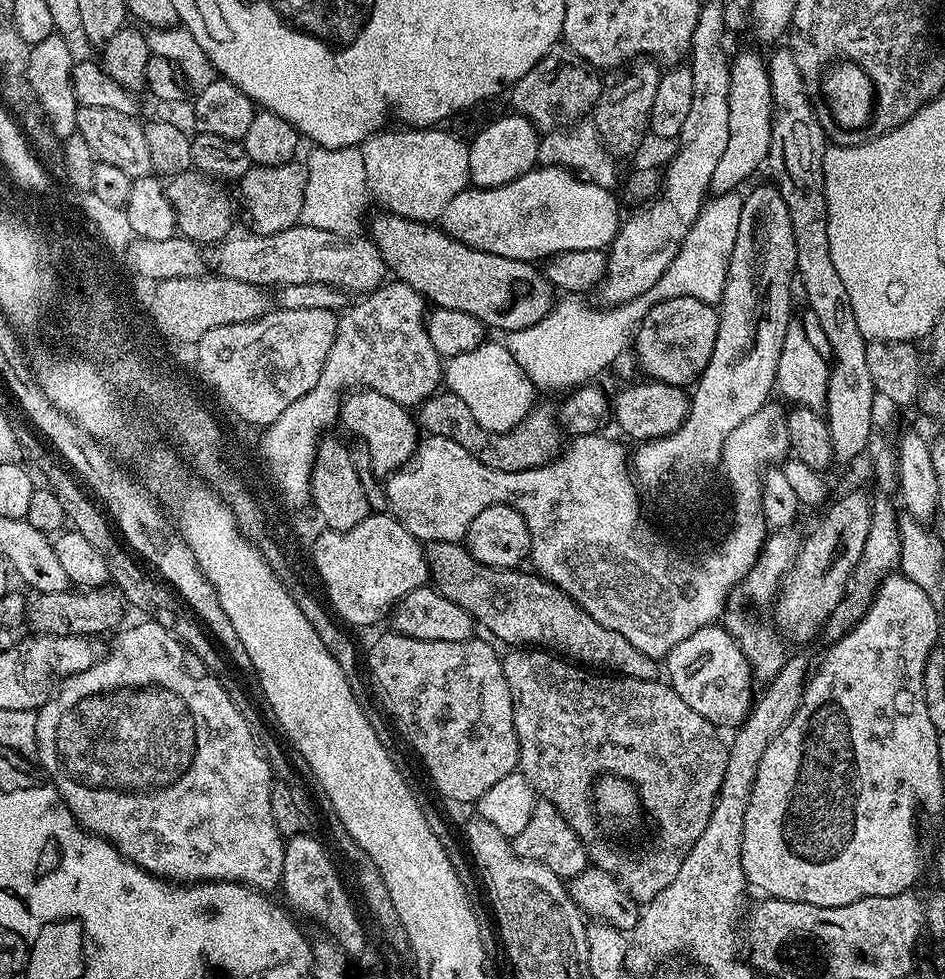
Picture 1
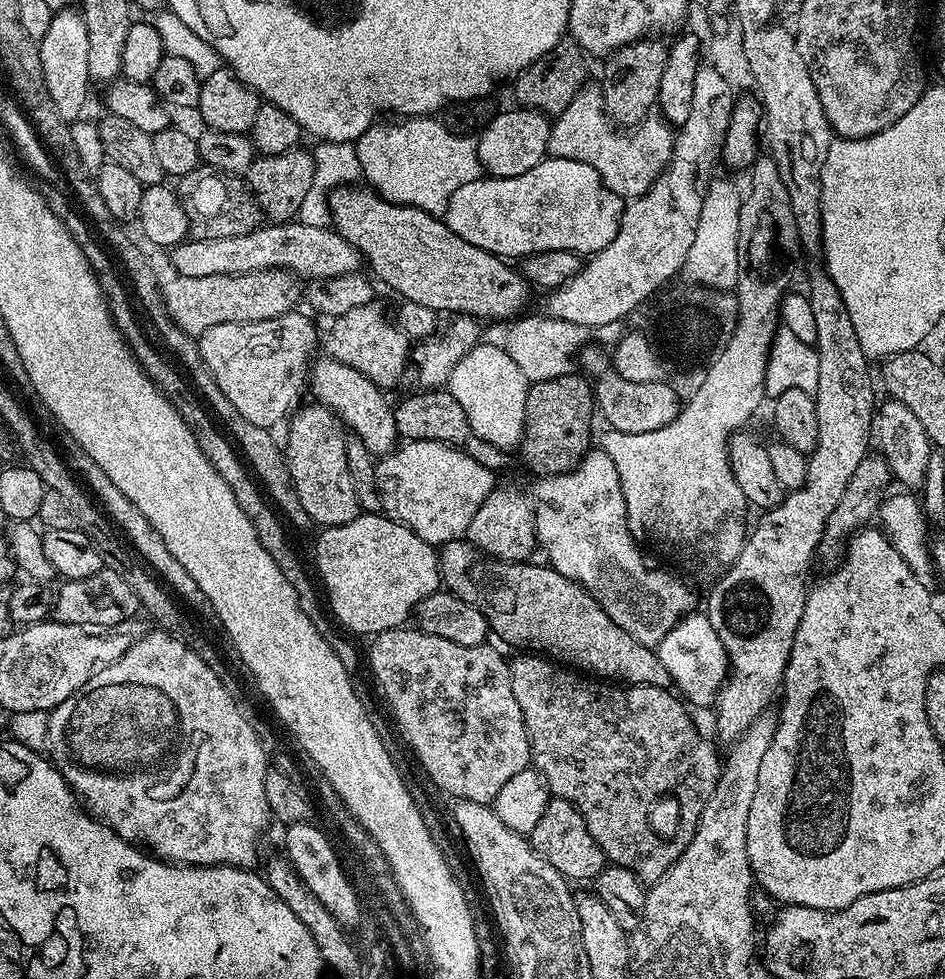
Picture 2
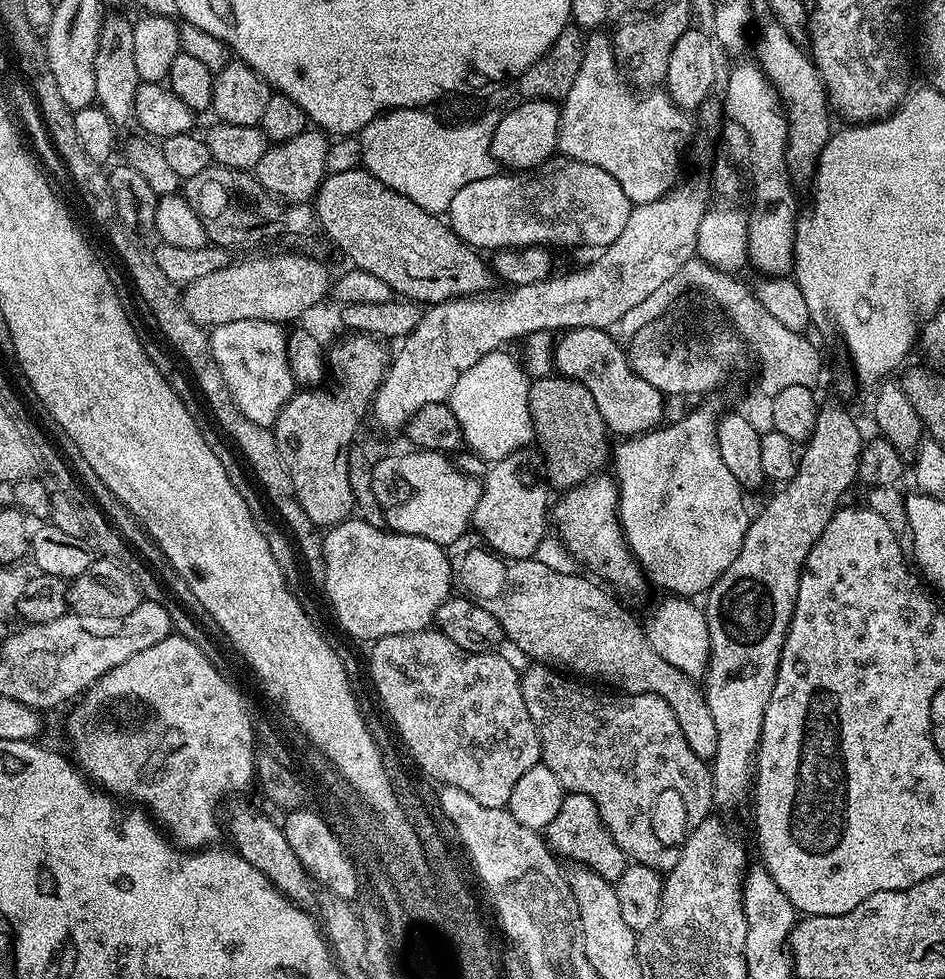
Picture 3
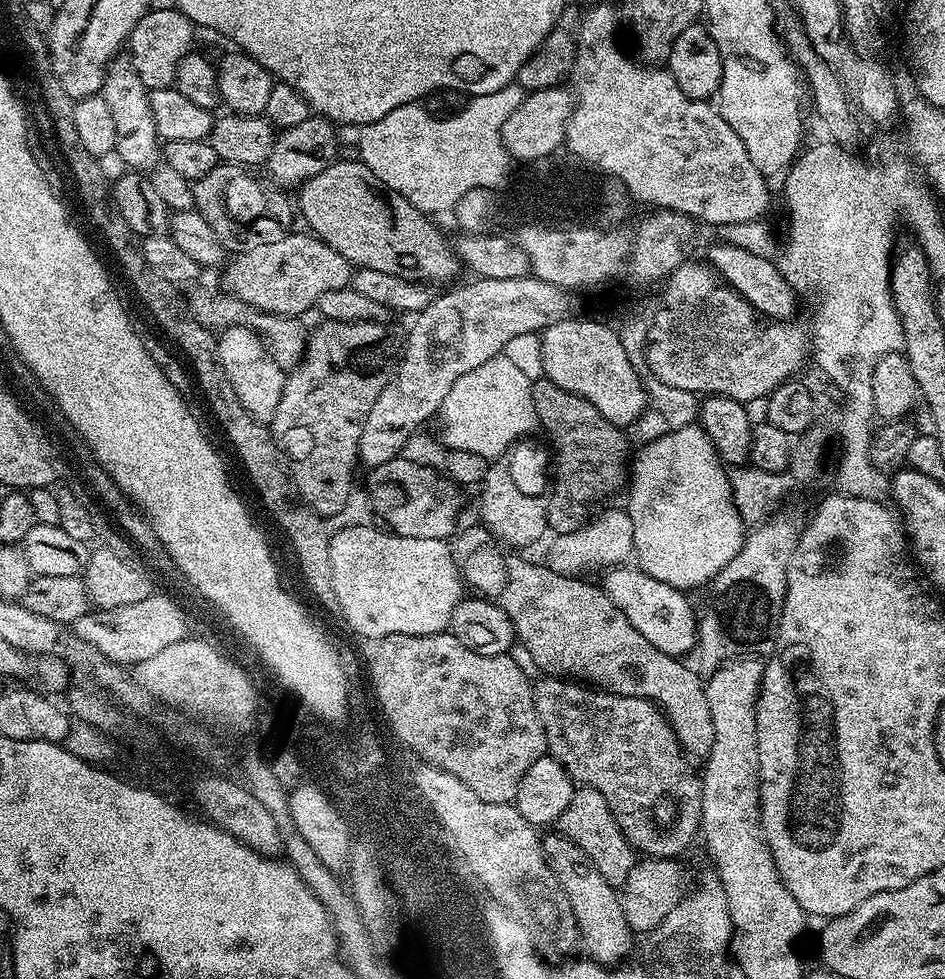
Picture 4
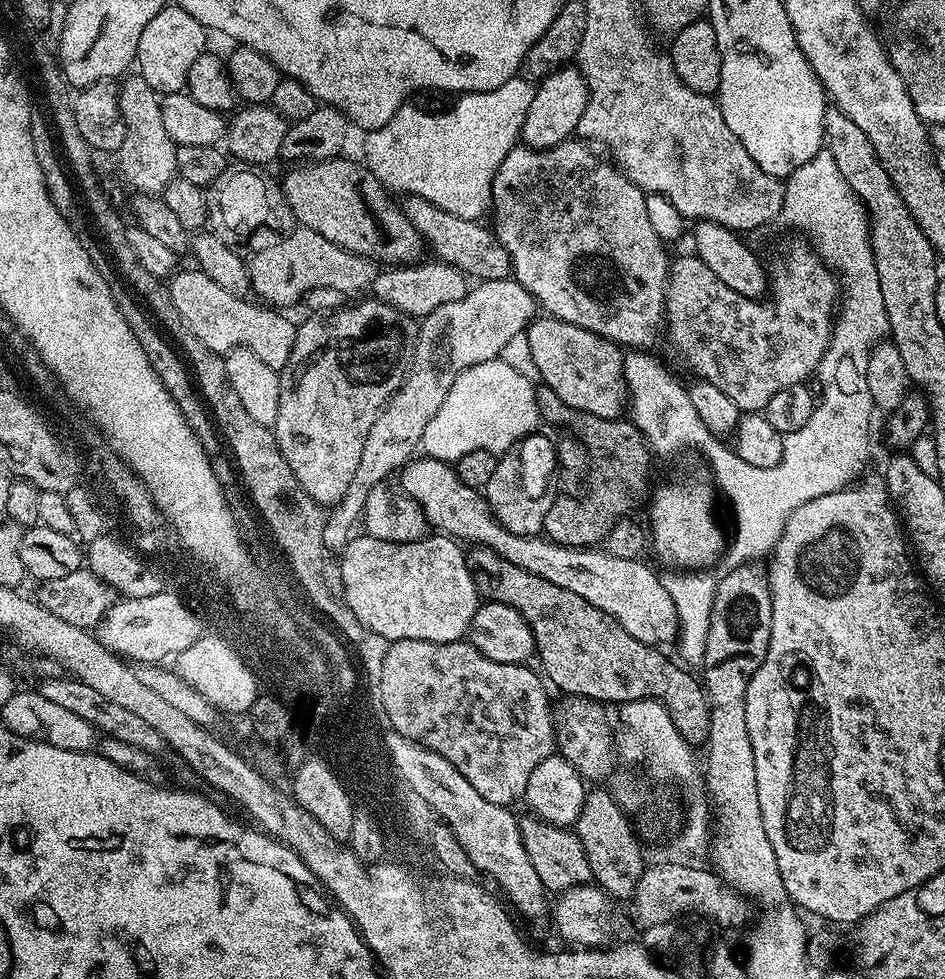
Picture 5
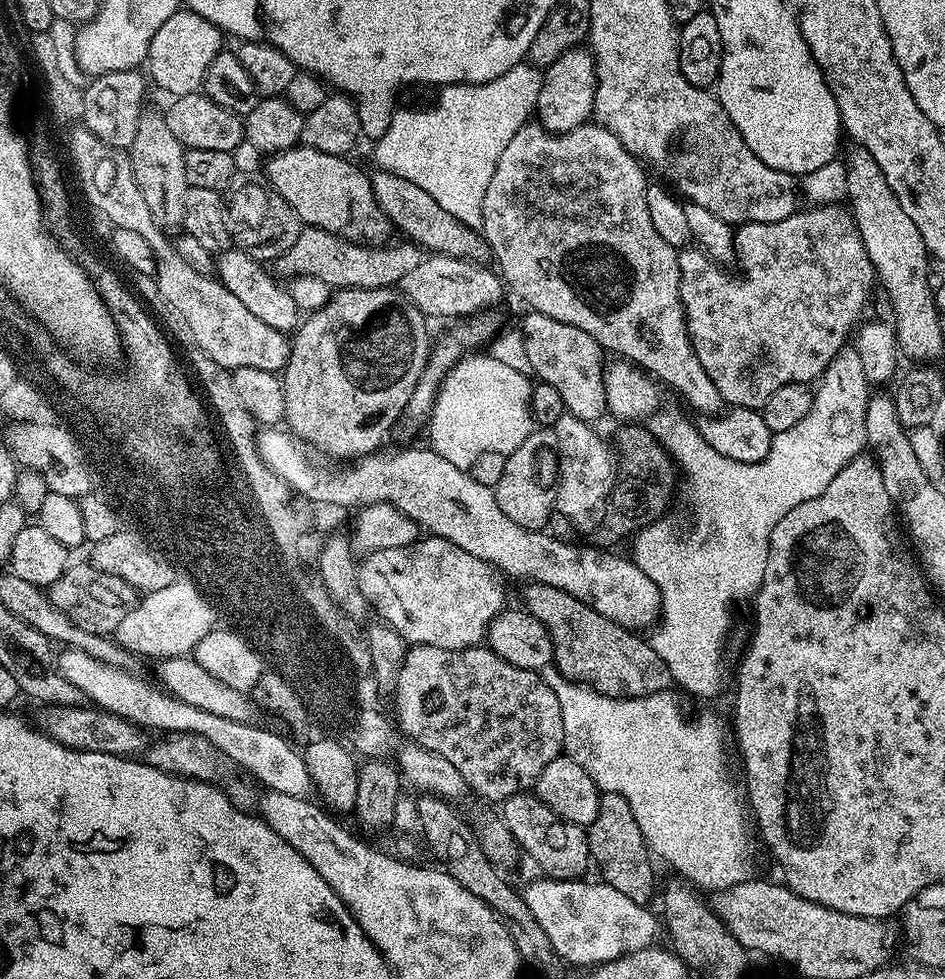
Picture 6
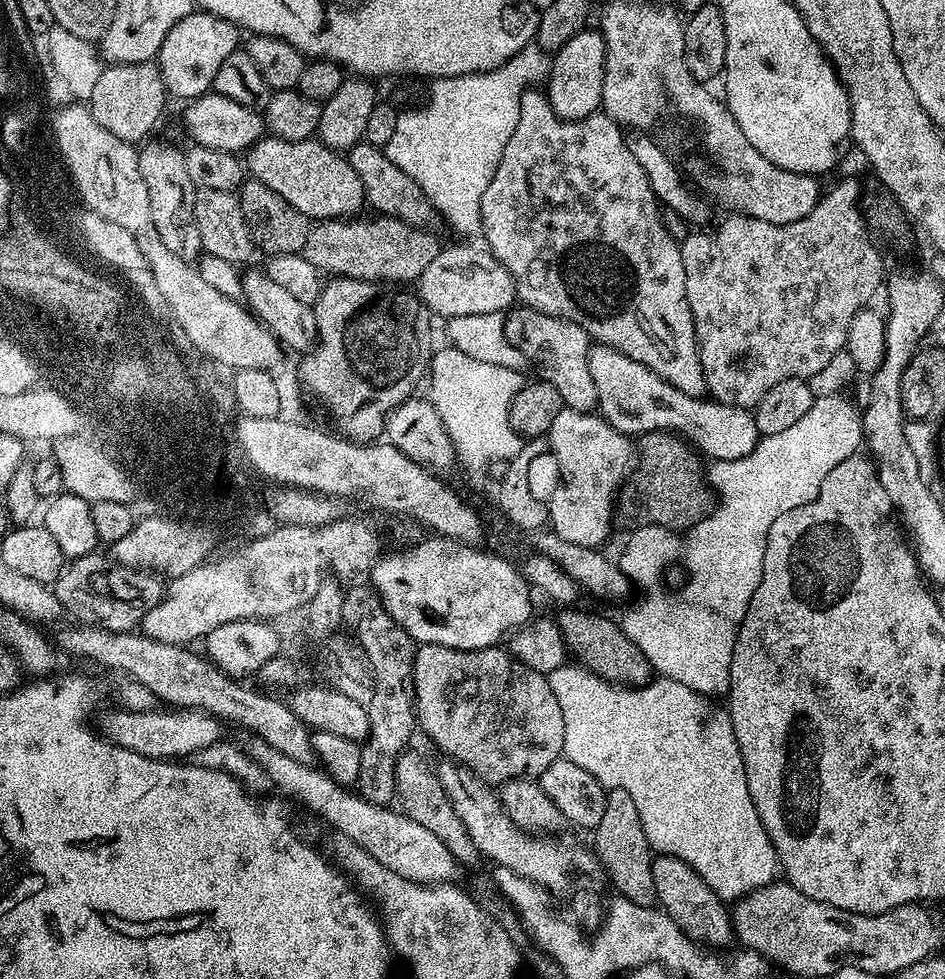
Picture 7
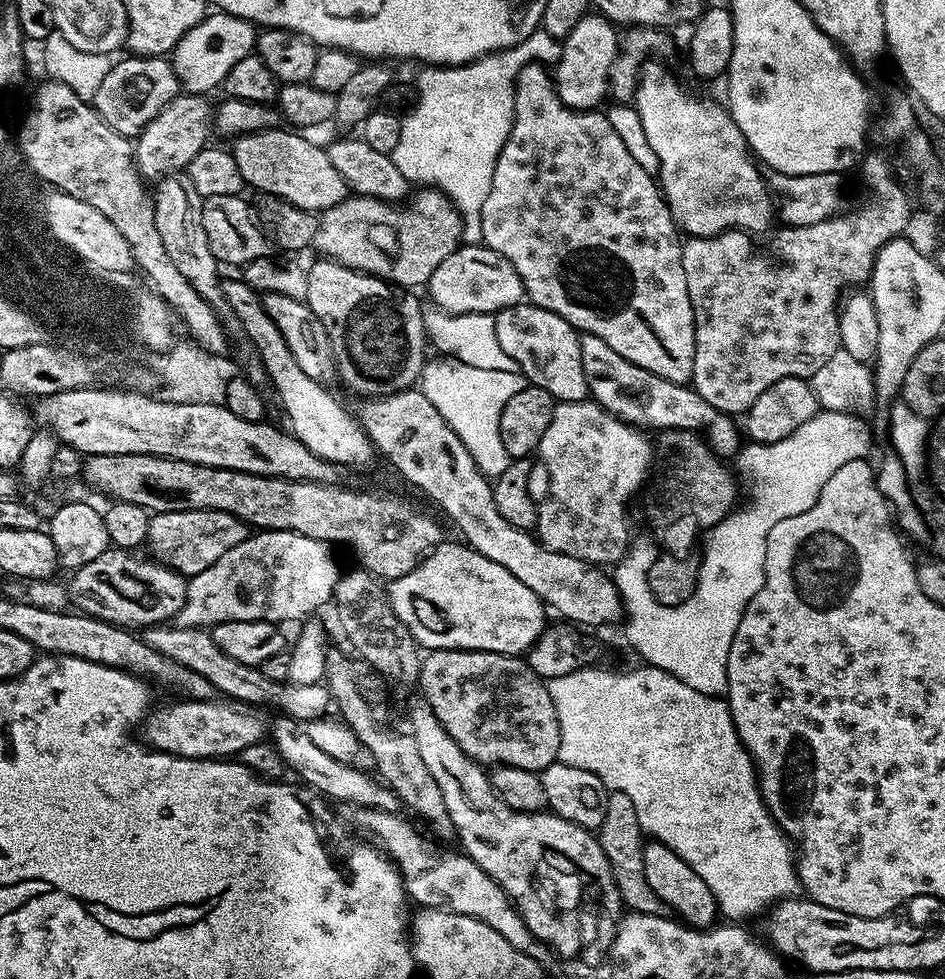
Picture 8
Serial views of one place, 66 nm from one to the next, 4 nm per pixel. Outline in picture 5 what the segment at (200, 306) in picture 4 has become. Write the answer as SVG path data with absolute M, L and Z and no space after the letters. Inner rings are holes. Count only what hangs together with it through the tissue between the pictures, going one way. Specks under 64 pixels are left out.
M177 271L167 281L168 293L178 310L178 314L188 325L188 328L210 350L227 354L235 348L248 348L266 366L282 370L290 358L290 350L294 346L297 325L287 320L285 313L273 310L259 303L251 304L251 299L230 294L230 290L222 290L218 282L214 282L205 272Z

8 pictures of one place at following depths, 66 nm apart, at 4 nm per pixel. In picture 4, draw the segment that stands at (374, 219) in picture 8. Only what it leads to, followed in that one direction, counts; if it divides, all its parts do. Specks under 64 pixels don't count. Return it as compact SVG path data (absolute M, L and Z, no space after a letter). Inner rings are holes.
M296 230L286 238L278 238L278 242L266 242L263 246L254 246L254 250L233 255L223 269L223 291L257 312L300 318L305 315L303 312L311 308L313 311L319 305L322 294L349 287L354 275L351 262L342 258L338 250L304 232Z

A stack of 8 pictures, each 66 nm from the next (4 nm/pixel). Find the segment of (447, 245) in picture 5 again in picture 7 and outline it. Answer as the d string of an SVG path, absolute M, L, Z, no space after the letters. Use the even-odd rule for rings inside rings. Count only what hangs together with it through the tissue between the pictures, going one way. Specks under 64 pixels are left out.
M361 142L354 145L353 148L347 149L346 159L354 168L354 174L358 174L358 178L362 178L362 190L369 209L376 208L372 210L379 215L389 216L415 228L428 230L433 227L432 219L437 219L438 216L436 207L424 193L422 186L418 186L418 182L414 182L414 178L410 178L410 175L400 170L387 157L383 147Z

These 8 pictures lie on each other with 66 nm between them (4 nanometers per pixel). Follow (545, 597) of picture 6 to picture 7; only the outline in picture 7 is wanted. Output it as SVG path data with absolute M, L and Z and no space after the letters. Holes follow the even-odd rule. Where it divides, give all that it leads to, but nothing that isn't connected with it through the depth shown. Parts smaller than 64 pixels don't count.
M568 606L558 616L558 623L564 635L564 645L568 647L571 659L595 676L609 680L611 684L640 688L653 679L654 673L646 654L626 638L623 627L604 616L583 612L580 606Z

